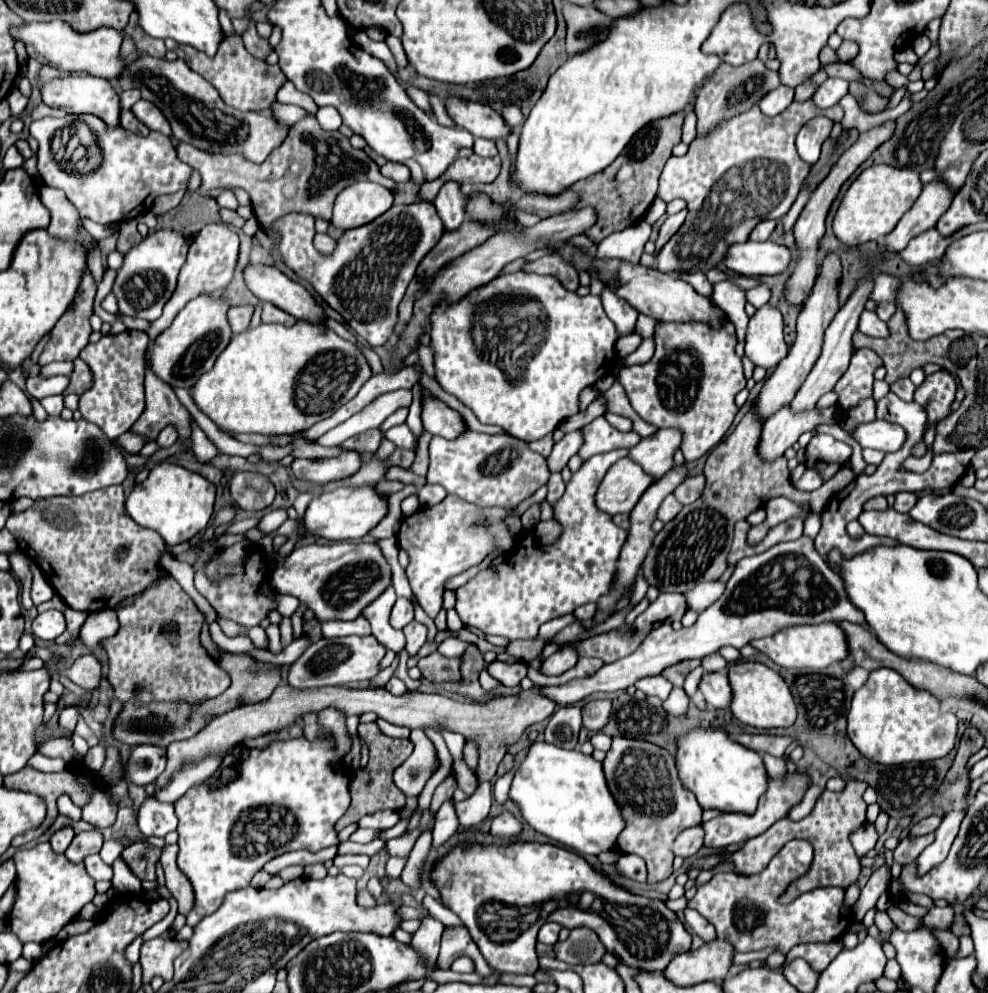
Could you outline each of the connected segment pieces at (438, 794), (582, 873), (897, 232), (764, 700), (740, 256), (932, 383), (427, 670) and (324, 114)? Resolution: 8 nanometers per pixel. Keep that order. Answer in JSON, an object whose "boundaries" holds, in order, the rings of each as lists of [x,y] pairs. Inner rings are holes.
{"boundaries":[[[[451,774],[445,778],[435,789],[431,804],[430,810],[433,816],[436,815],[438,809],[441,807],[444,801],[451,799],[455,789],[457,788],[457,782],[454,776]]],[[[516,843],[510,847],[456,847],[436,865],[434,881],[446,907],[462,919],[486,963],[496,973],[534,975],[540,967],[536,957],[536,935],[548,921],[566,925],[566,929],[594,929],[606,951],[614,953],[620,963],[646,971],[664,971],[676,955],[686,953],[692,947],[692,935],[686,931],[678,915],[670,911],[660,899],[648,899],[630,893],[628,889],[616,885],[604,871],[590,865],[584,857],[558,845]]],[[[936,179],[928,183],[922,189],[916,203],[910,207],[910,211],[906,211],[904,217],[898,221],[896,229],[886,237],[884,241],[886,253],[902,251],[912,237],[934,227],[938,217],[950,207],[950,203],[952,203],[952,193],[942,181]]],[[[736,663],[730,667],[728,671],[728,679],[732,685],[732,705],[730,711],[734,713],[734,717],[744,723],[744,725],[752,725],[752,727],[760,727],[760,729],[772,729],[772,727],[790,727],[794,725],[798,711],[796,711],[796,703],[792,699],[792,693],[788,689],[788,685],[784,683],[784,679],[772,671],[770,667],[762,665],[762,663]]],[[[764,241],[764,243],[738,243],[732,245],[724,265],[732,269],[734,273],[742,273],[746,277],[756,277],[756,275],[780,275],[790,267],[792,253],[786,245],[778,245],[774,241]]],[[[940,369],[926,377],[916,389],[916,403],[928,411],[928,423],[940,421],[950,413],[950,405],[956,395],[956,381],[950,371]]],[[[430,653],[428,657],[420,659],[418,667],[422,671],[422,677],[432,681],[432,683],[446,683],[446,681],[460,683],[462,681],[460,657],[446,659],[440,653]]],[[[322,107],[316,113],[316,119],[324,131],[336,131],[342,125],[342,119],[338,117],[334,107]]]]}

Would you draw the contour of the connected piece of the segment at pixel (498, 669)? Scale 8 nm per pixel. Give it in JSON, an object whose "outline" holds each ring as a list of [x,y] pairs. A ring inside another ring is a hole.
{"outline":[[[494,661],[490,667],[488,667],[488,673],[502,681],[502,685],[506,687],[518,687],[520,681],[528,675],[528,665],[524,661],[518,661],[518,663],[504,663],[504,661]]]}

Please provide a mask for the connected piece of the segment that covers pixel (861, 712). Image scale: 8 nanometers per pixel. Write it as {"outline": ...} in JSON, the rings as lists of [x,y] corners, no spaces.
{"outline":[[[876,669],[868,681],[854,693],[848,713],[848,737],[856,749],[884,765],[908,761],[930,761],[948,755],[956,745],[958,719],[954,713],[944,713],[940,701],[928,691],[912,687],[894,669]]]}

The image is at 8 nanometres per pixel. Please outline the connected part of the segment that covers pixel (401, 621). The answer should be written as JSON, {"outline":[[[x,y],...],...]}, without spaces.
{"outline":[[[398,599],[394,609],[392,609],[392,617],[390,617],[390,623],[394,629],[402,629],[406,627],[410,621],[414,619],[414,607],[408,599]]]}

